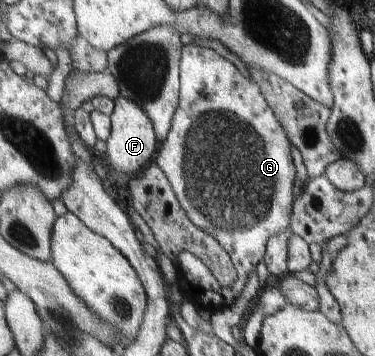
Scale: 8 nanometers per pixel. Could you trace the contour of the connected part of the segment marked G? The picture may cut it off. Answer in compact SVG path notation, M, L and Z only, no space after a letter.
M184 45L181 54L181 93L178 110L154 162L166 173L191 221L213 236L231 256L238 278L233 287L222 287L217 276L198 256L182 251L175 263L183 294L209 312L234 304L244 292L250 274L262 262L269 240L291 228L296 198L296 164L292 160L289 134L260 94L258 84L246 78L230 60L206 46Z

